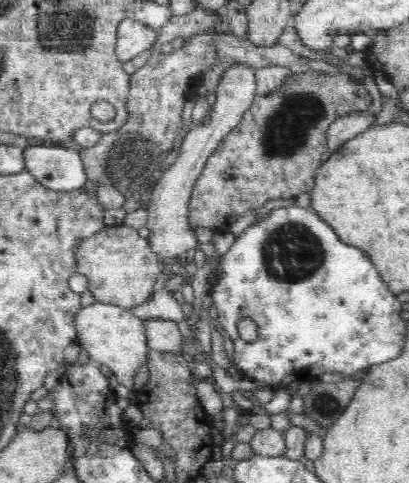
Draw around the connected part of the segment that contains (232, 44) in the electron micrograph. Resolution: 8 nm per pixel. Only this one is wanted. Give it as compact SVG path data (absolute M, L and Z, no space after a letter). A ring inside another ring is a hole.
M219 34L215 38L215 54L217 55L218 64L215 64L210 70L206 70L203 73L203 77L200 79L200 87L197 87L195 94L201 94L203 98L206 98L208 91L212 90L216 93L218 82L225 74L225 71L236 64L244 64L252 68L263 68L266 66L279 65L288 68L294 74L301 74L302 72L307 72L308 70L314 70L314 72L324 72L326 74L339 74L338 66L334 64L329 64L324 62L320 57L314 60L302 57L301 55L296 55L292 50L288 48L274 44L270 47L258 47L252 45L247 38L239 38L234 34Z

